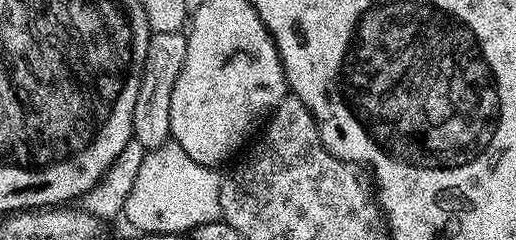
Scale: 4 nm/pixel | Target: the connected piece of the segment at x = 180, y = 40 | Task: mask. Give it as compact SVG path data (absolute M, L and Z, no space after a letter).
M182 31L156 32L151 34L148 41L148 57L144 57L144 69L140 77L140 89L136 93L136 105L132 108L132 136L135 144L139 143L142 149L162 147L171 142L170 138L170 110L172 109L172 89L184 69L184 57L186 56L186 35Z

